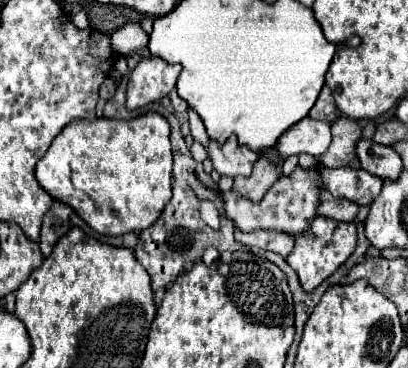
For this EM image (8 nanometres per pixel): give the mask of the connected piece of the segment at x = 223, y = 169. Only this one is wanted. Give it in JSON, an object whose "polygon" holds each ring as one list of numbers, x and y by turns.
{"polygon":[[229,137,229,141,223,147,219,147,215,141,211,141,207,153,213,161,215,171,223,177,233,177,233,179,249,177,255,161,261,157,261,153,257,153,257,151,239,147,235,137]]}

